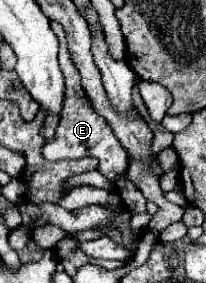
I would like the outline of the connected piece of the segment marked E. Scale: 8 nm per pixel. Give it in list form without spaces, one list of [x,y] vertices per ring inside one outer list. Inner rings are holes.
[[[56,20],[52,22],[52,30],[60,40],[60,56],[58,58],[60,58],[60,70],[62,70],[64,82],[66,82],[66,98],[64,98],[64,104],[62,104],[62,122],[58,124],[58,134],[54,136],[54,142],[44,144],[42,152],[44,152],[46,158],[84,158],[84,156],[94,156],[94,158],[100,160],[98,172],[102,172],[108,180],[114,182],[114,178],[128,168],[128,160],[126,160],[128,154],[126,154],[126,150],[122,150],[122,144],[118,142],[118,138],[114,136],[114,132],[106,124],[106,120],[102,116],[98,116],[92,110],[92,104],[86,100],[84,88],[80,86],[80,74],[74,68],[74,64],[70,62],[64,30]]]

